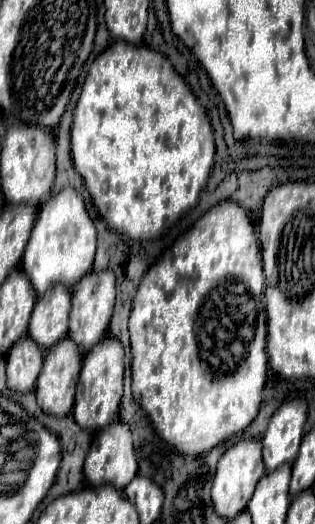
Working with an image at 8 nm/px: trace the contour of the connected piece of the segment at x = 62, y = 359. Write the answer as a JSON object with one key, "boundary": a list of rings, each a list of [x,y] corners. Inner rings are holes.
{"boundary":[[[70,337],[60,339],[46,351],[46,359],[36,381],[38,405],[56,417],[68,415],[74,405],[76,381],[82,367],[82,351]]]}

